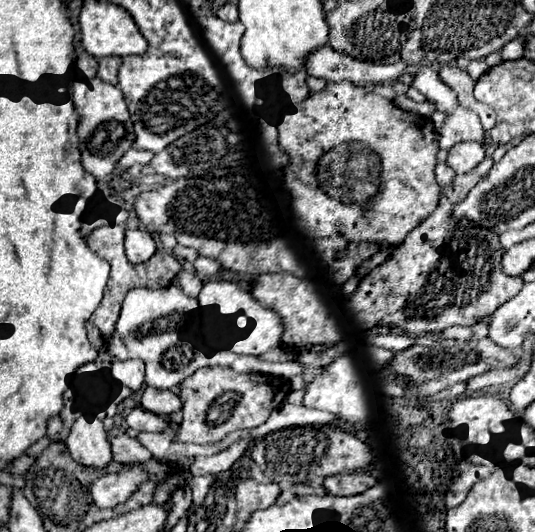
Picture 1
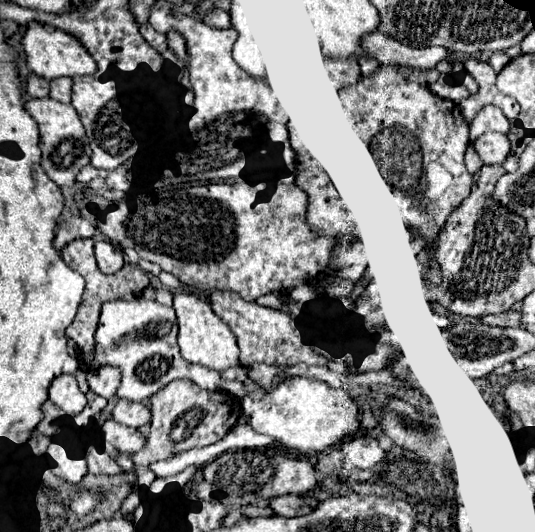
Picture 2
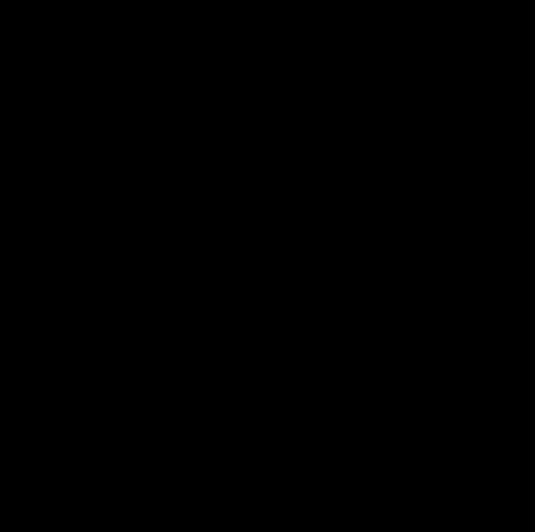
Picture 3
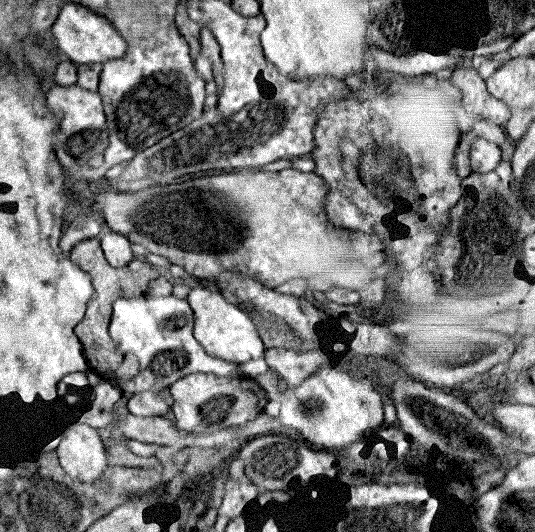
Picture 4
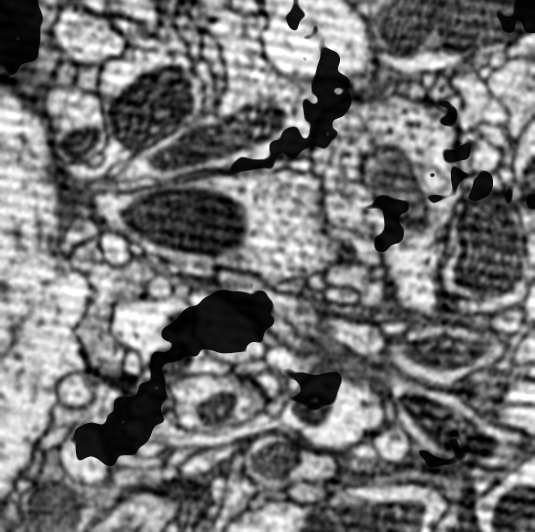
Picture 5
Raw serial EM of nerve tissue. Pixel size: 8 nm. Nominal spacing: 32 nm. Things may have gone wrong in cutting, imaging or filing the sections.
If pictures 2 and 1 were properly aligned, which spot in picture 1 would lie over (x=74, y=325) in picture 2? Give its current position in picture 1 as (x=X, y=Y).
(x=99, y=315)

